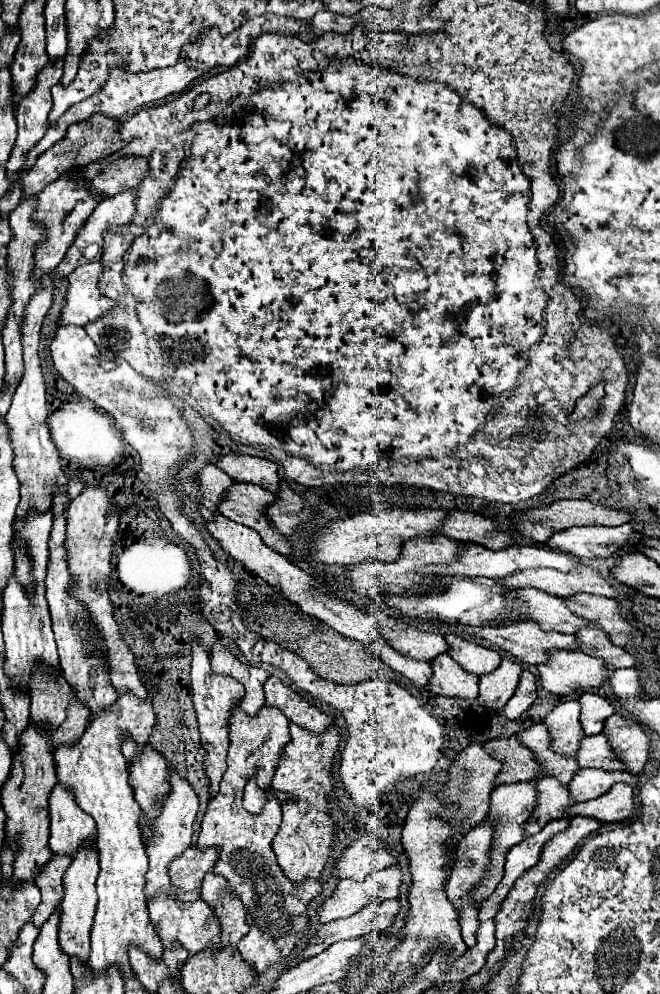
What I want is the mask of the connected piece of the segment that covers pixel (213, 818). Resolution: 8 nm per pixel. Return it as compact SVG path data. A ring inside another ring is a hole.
M241 699L235 703L235 713L231 715L231 747L227 755L227 771L221 781L219 793L211 799L207 813L203 817L201 833L197 839L199 849L217 849L219 859L213 869L215 875L221 875L235 897L241 899L247 911L249 933L239 943L239 953L245 957L247 965L261 977L269 967L277 967L291 959L297 951L297 945L309 935L309 907L311 901L321 895L321 885L303 885L295 887L283 873L277 863L277 857L271 849L273 827L281 823L281 807L273 801L273 811L263 811L259 815L251 815L241 807L243 787L259 769L259 785L267 789L271 785L273 771L281 757L283 745L289 741L287 717L279 713L279 709L271 709L271 705L263 705L259 709L259 717L247 717L243 709L239 709ZM219 827L233 827L219 837Z

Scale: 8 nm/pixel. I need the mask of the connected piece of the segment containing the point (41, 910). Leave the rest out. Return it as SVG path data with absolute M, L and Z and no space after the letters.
M55 855L37 875L37 887L41 889L41 903L33 913L33 925L41 927L55 909L59 909L63 901L63 873L67 871L67 865L71 865L71 857Z

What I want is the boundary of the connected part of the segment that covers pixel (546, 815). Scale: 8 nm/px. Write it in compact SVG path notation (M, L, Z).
M549 775L541 777L537 781L537 789L539 789L539 805L525 825L525 835L535 835L551 819L565 817L567 809L575 805L575 801L571 801L569 789L555 777L549 777Z

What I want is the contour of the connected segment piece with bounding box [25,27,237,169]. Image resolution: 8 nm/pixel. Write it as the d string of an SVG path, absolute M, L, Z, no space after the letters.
M213 27L209 31L207 37L203 37L201 41L197 43L191 43L191 45L185 45L183 51L181 51L181 59L177 61L177 65L173 67L165 67L165 69L153 69L153 71L147 71L147 73L137 73L137 75L129 75L127 71L123 69L113 69L111 71L111 77L107 81L107 85L103 87L103 91L95 93L93 97L73 105L61 119L59 119L59 125L57 129L49 127L47 133L45 133L45 139L41 139L33 151L29 151L29 157L27 157L27 163L25 163L25 169L31 169L31 165L37 161L39 153L47 151L49 147L55 145L55 141L59 141L67 127L71 123L77 123L77 121L83 121L83 119L89 119L93 113L103 113L107 117L115 117L115 119L125 119L127 115L133 115L131 111L137 111L139 107L143 105L149 105L153 101L159 101L159 99L165 99L167 95L173 95L173 93L181 93L191 81L195 81L197 77L203 77L207 75L213 67L231 67L235 65L237 61L223 61L223 53L227 57L227 39L223 39L219 35L219 29Z

